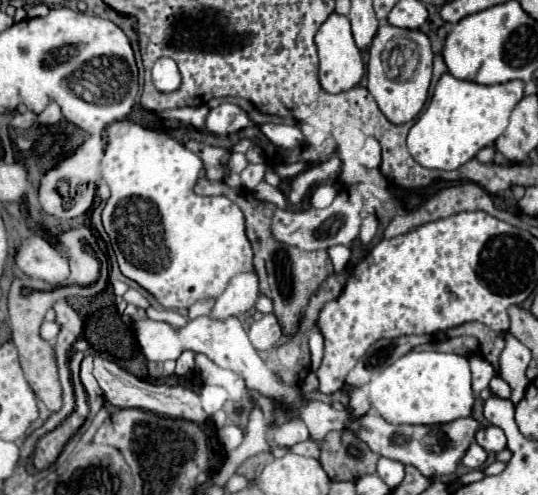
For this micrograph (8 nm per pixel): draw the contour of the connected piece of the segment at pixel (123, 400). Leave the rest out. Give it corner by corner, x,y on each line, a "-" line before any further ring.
94,357
94,377
98,379
98,383
104,391
104,399
108,403
112,403
114,407
150,409
152,413
162,413
166,417
182,417
182,419
188,419
194,423
206,421
206,413
200,405
200,397
186,387
168,387
168,385
154,385
154,383
142,381
142,379
134,377
132,373
120,369
112,359
104,359
104,357

